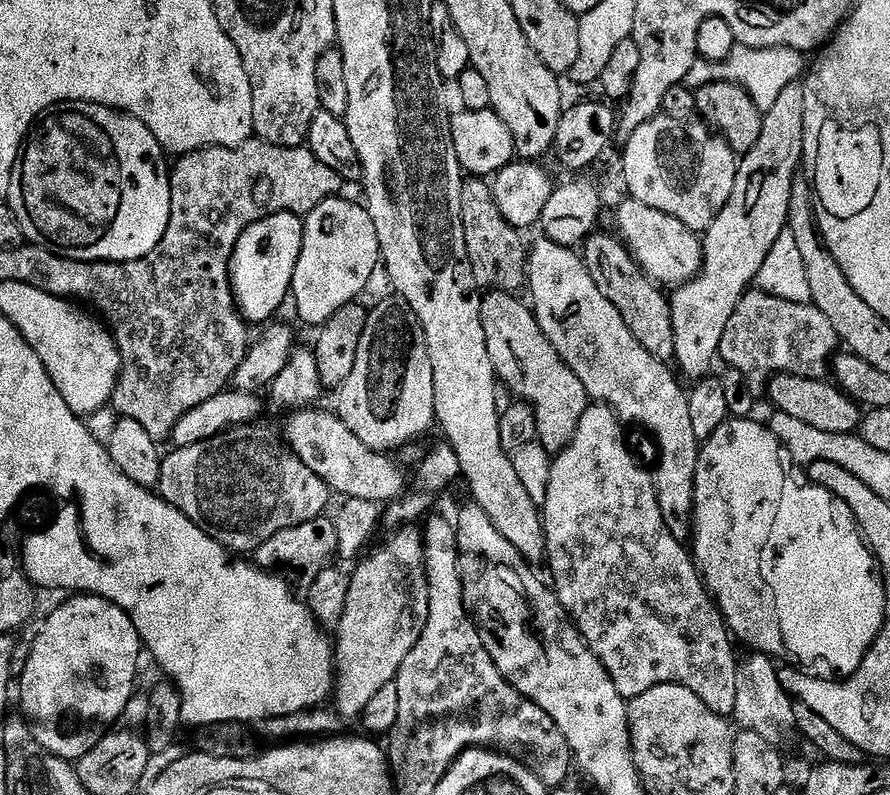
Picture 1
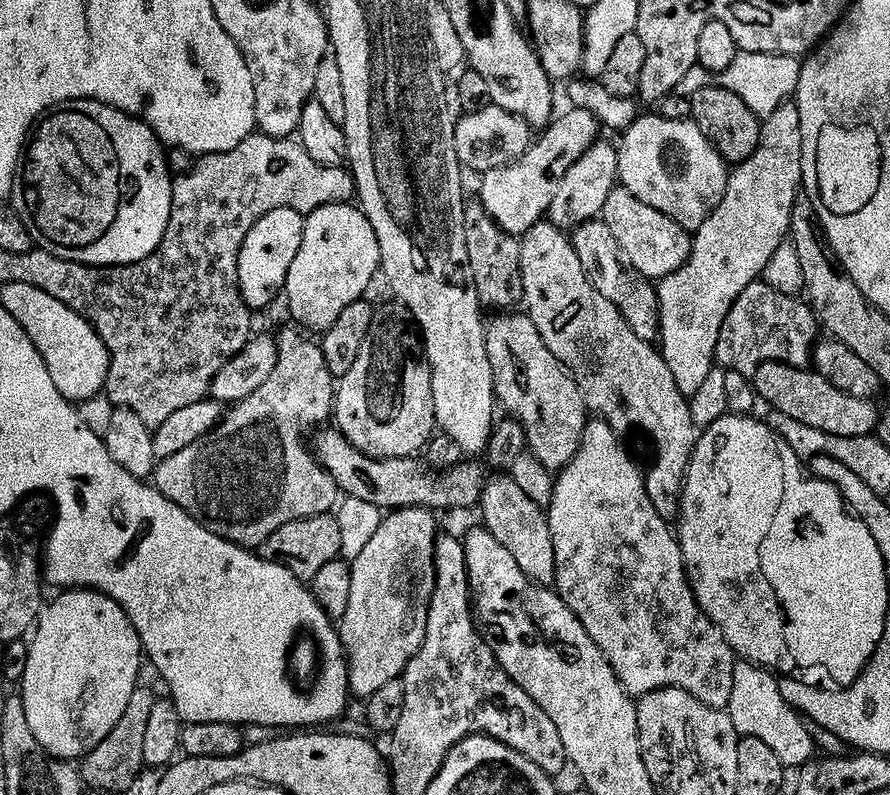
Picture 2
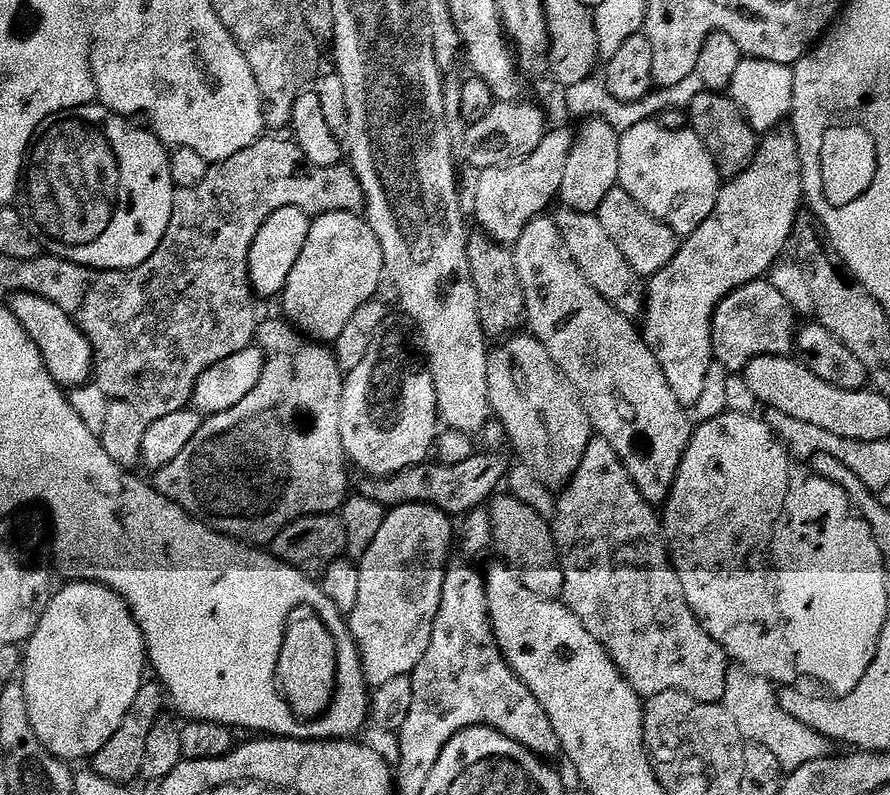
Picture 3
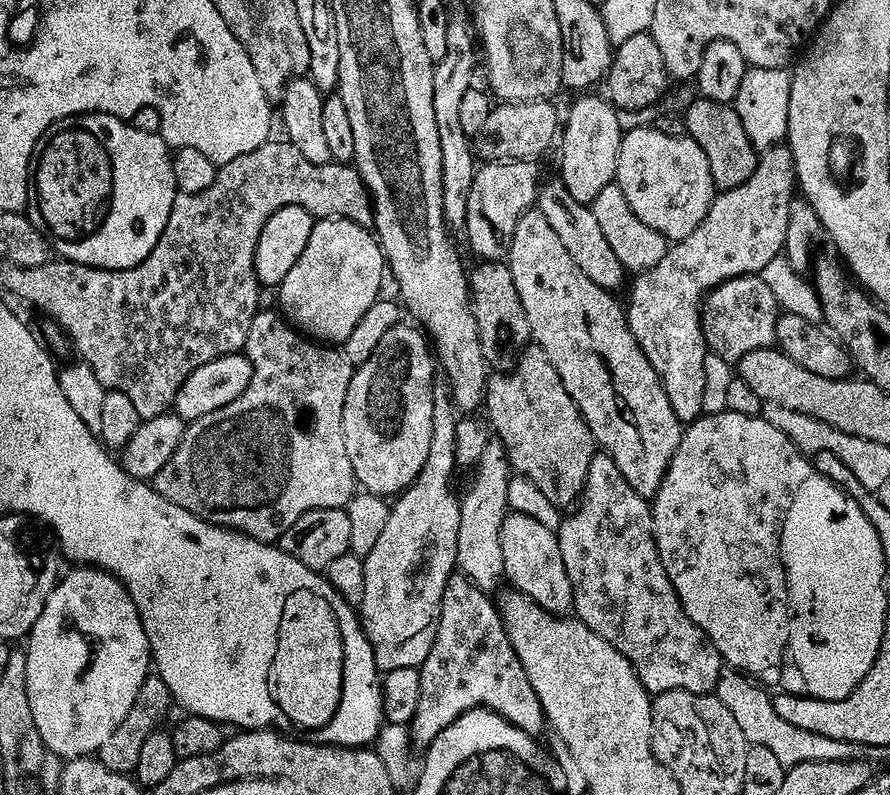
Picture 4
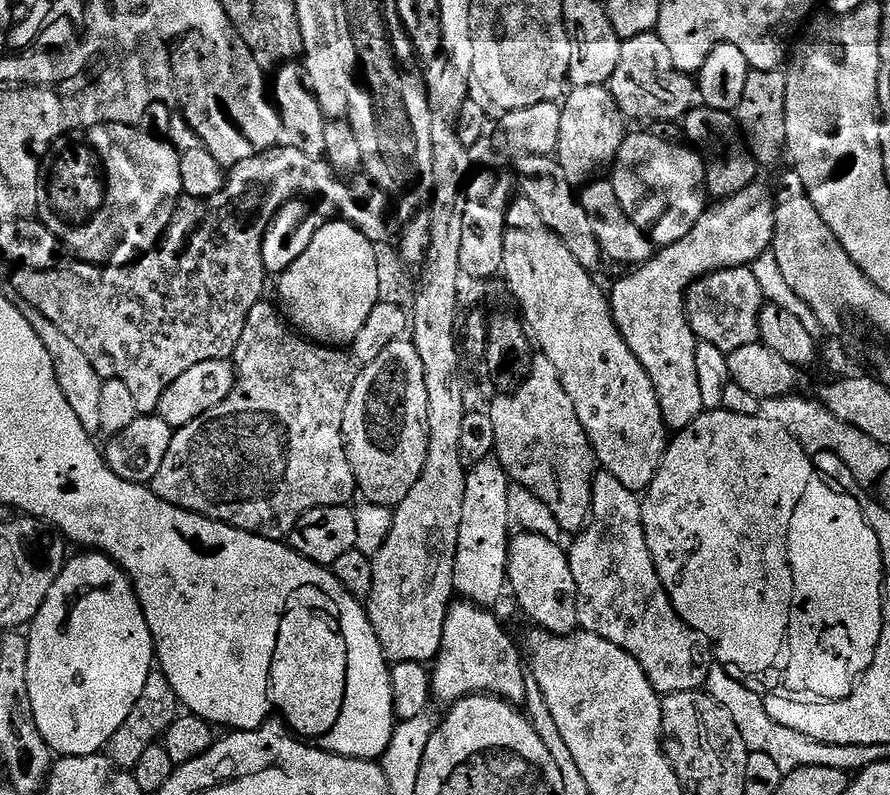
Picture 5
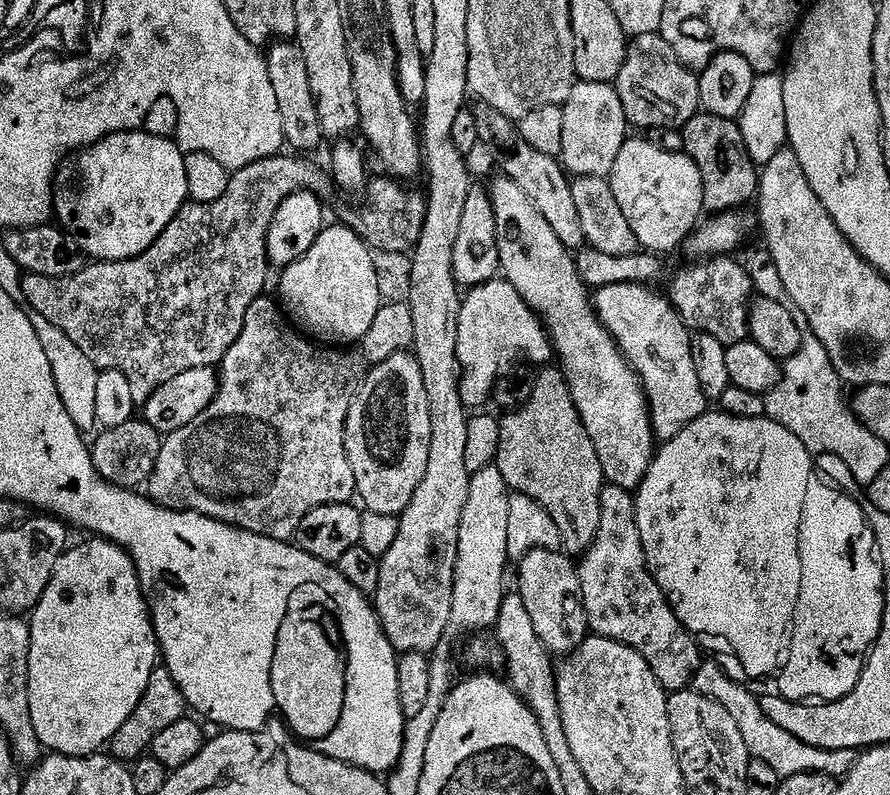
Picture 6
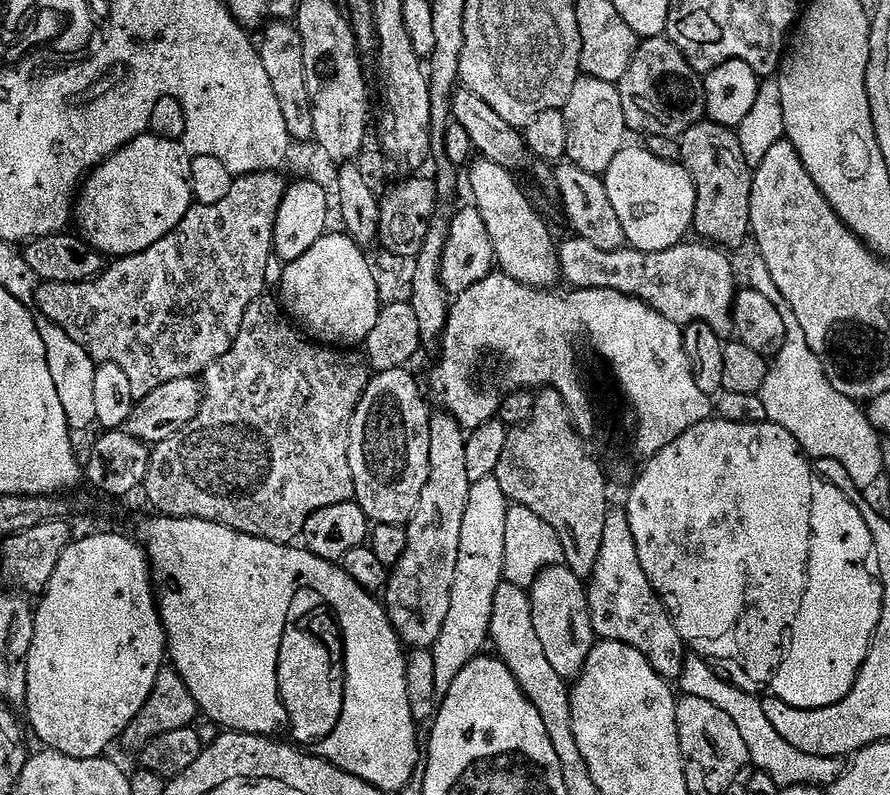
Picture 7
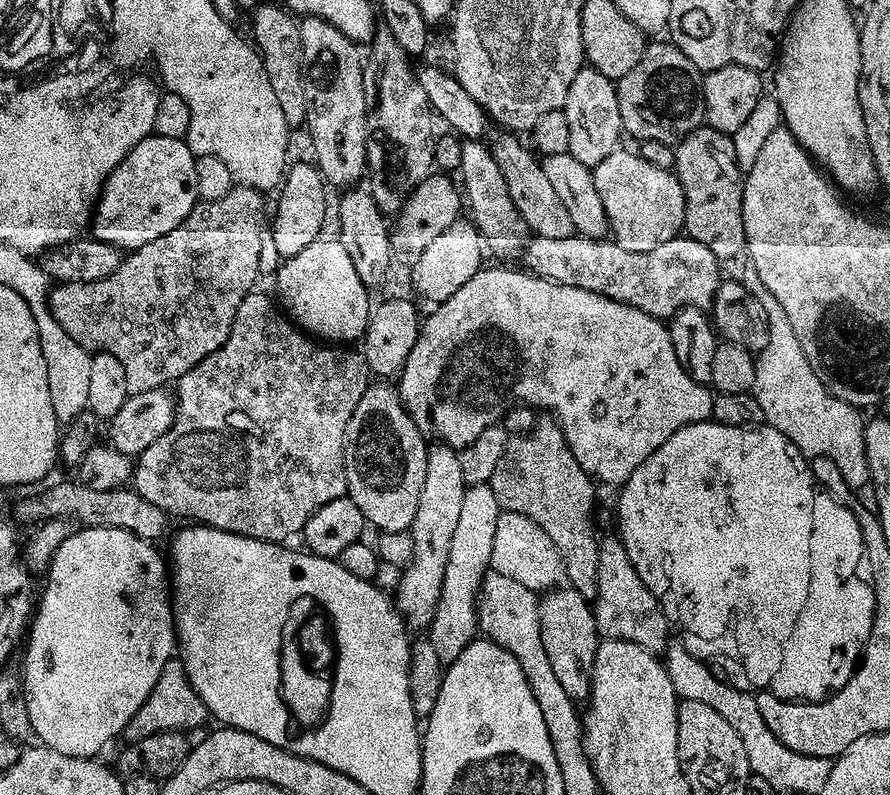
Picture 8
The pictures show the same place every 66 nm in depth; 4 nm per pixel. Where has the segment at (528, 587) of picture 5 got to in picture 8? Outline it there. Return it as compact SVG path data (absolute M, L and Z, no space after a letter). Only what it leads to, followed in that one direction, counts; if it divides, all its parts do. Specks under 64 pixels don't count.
M552 590L540 601L540 621L542 622L542 642L546 646L546 658L554 666L554 675L562 690L577 702L587 701L592 695L592 668L602 643L596 625L593 605L582 594L571 590Z

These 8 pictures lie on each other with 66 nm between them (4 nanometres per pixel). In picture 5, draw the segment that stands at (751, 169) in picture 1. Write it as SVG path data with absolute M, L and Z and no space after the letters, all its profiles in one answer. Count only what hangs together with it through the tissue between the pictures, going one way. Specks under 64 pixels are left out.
M763 182L746 186L738 194L713 203L698 218L694 230L686 234L686 238L678 238L678 242L665 244L644 264L633 267L629 276L624 276L616 285L610 288L610 303L612 317L630 350L634 350L634 358L642 362L646 374L656 387L656 393L662 406L664 420L669 429L679 430L690 426L705 411L702 402L702 390L698 386L698 366L694 362L696 345L698 343L688 322L688 288L694 281L700 280L711 272L727 268L743 268L751 266L763 252L769 251L772 239L776 233L776 198L773 189L767 188Z

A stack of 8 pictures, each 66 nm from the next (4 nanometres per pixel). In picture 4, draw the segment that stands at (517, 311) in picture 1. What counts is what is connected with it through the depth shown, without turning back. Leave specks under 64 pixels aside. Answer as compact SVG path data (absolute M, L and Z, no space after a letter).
M528 346L519 353L519 358L516 369L509 376L493 375L489 379L487 419L491 431L505 446L511 471L530 478L556 508L568 510L584 495L590 466L598 455L598 445L558 370L554 370L554 362L546 358L546 350Z

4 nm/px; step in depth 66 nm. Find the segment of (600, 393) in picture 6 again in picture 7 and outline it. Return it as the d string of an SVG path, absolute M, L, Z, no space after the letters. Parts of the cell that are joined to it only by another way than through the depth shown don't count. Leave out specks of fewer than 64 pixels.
M483 158L473 159L468 170L468 184L472 187L471 203L478 214L482 214L482 222L486 222L499 271L519 284L551 289L555 285L552 283L561 279L558 244L552 241L551 230L520 189L517 177L509 168Z

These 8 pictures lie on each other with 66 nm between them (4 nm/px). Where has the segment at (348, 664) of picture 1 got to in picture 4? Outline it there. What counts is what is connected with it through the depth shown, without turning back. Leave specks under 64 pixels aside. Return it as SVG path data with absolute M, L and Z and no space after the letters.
M437 387L434 402L434 438L430 438L430 458L417 478L416 483L403 493L392 504L390 522L386 522L386 530L374 542L374 550L363 557L366 574L366 594L362 594L362 602L358 605L360 624L368 636L370 646L374 650L375 662L383 673L394 670L419 668L426 658L430 658L430 650L434 650L434 642L440 625L442 614L442 598L446 594L446 586L457 571L459 558L459 518L461 497L452 493L452 479L456 476L456 425L458 409L452 403L449 389Z

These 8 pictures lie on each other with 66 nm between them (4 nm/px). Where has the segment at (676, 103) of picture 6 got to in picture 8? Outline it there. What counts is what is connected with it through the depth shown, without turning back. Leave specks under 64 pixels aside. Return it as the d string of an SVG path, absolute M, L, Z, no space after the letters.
M671 42L665 44L649 43L648 49L642 54L642 62L638 62L638 66L634 66L634 70L630 70L630 74L626 74L626 78L622 78L616 84L616 93L618 94L618 106L622 110L622 122L624 123L624 131L630 137L633 136L636 142L649 140L650 142L666 142L670 145L677 145L680 141L685 140L691 132L697 132L706 124L706 94L704 93L704 77L705 73L698 70L698 66L694 66L694 62L690 62L690 58L686 58L686 54L682 54L682 50L677 48Z

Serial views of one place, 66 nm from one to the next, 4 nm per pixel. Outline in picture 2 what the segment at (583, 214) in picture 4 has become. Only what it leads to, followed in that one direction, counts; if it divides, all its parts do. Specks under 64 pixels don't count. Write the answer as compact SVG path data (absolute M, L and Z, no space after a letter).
M597 218L586 222L581 228L575 229L571 233L570 239L578 254L578 262L582 262L582 270L586 270L586 278L590 278L594 290L598 290L598 294L602 294L602 298L606 298L606 302L610 302L610 306L618 309L622 318L626 318L626 326L630 326L630 330L634 330L634 334L638 334L638 338L649 342L655 341L660 335L660 303L656 293L657 285L642 274L638 274L634 262L630 262L630 258L626 258L626 254L622 251L622 246L618 246L618 242L614 242L614 233L610 231L610 226L606 226L603 219Z

